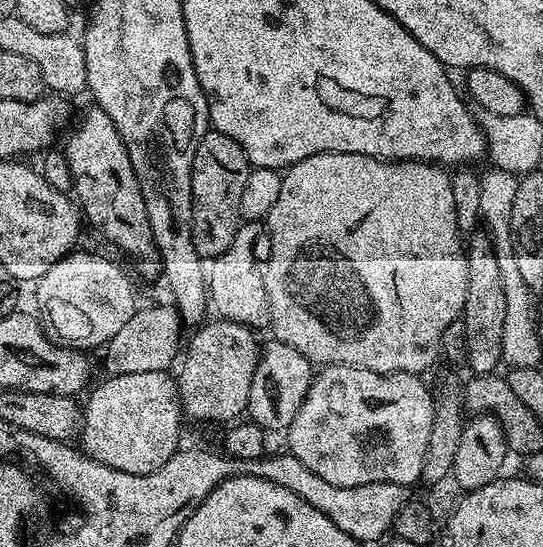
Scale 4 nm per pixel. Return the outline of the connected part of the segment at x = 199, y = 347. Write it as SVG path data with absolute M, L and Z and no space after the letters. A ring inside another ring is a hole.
M212 319L195 330L186 349L192 354L178 372L180 408L192 421L235 422L245 416L250 399L250 383L260 362L262 344L247 325ZM212 321L212 322L211 322ZM241 416L241 417L240 417ZM236 417L236 418L235 418Z

